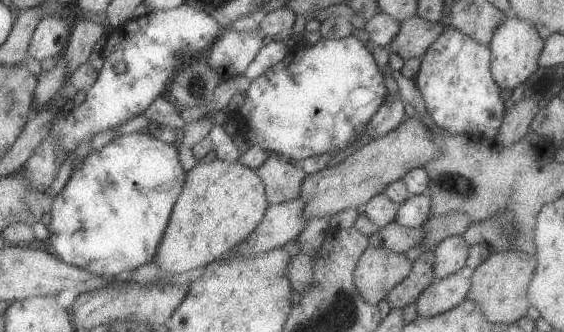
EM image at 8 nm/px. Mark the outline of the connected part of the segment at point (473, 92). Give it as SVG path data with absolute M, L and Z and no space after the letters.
M447 23L441 37L421 58L417 81L425 107L432 117L433 127L450 135L467 134L496 138L504 115L504 100L490 68L491 50L467 37Z

